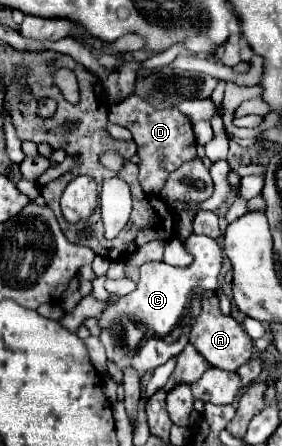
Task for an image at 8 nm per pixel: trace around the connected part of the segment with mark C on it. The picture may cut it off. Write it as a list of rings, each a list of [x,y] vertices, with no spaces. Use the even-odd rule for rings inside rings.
[[[191,234],[185,240],[185,248],[187,248],[187,252],[193,252],[195,262],[191,266],[185,266],[179,270],[175,266],[169,266],[171,282],[169,282],[169,278],[165,278],[165,272],[161,268],[153,270],[151,266],[143,266],[141,268],[143,280],[137,282],[137,288],[123,298],[109,302],[107,308],[103,310],[103,314],[97,316],[97,322],[101,328],[99,340],[105,346],[107,360],[115,362],[121,372],[125,372],[127,366],[135,368],[135,372],[139,372],[139,380],[147,372],[153,372],[157,366],[165,364],[169,358],[177,356],[187,346],[189,332],[201,310],[201,294],[205,290],[213,290],[213,292],[217,290],[217,278],[219,278],[219,270],[221,270],[221,262],[223,262],[219,244],[209,236]],[[123,318],[135,318],[139,324],[147,326],[147,334],[145,334],[145,340],[139,350],[125,350],[119,346],[119,334],[113,330],[113,326],[121,324]]]

